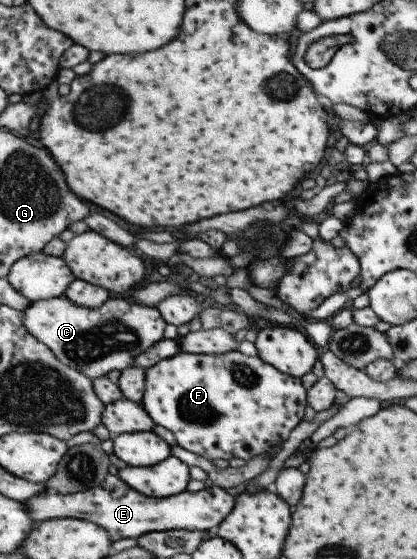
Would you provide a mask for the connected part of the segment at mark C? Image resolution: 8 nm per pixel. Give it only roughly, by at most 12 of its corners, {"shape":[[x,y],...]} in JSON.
{"shape":[[64,295],[33,302],[27,329],[94,381],[164,339],[158,308]]}

